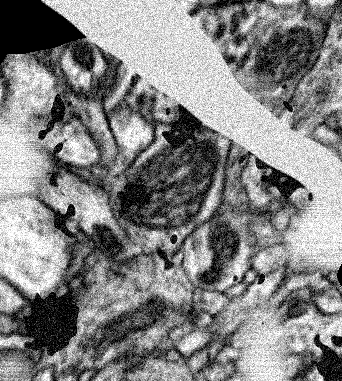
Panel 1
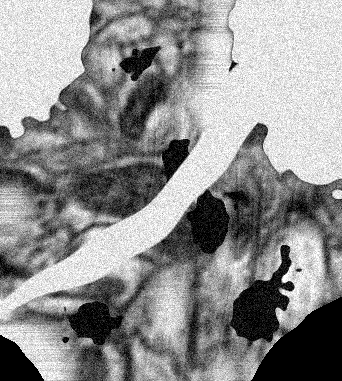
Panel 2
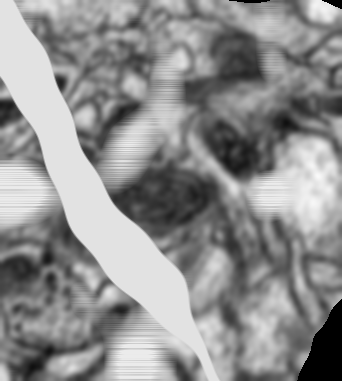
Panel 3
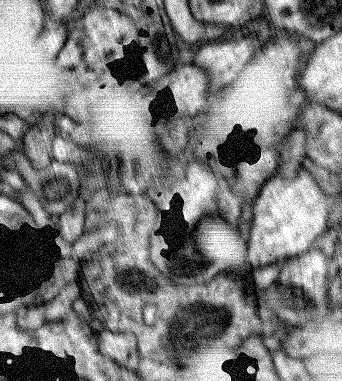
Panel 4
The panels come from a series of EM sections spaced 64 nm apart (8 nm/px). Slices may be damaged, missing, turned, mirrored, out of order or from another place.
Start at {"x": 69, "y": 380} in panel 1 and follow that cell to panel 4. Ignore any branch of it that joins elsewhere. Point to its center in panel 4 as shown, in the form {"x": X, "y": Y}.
{"x": 292, "y": 373}

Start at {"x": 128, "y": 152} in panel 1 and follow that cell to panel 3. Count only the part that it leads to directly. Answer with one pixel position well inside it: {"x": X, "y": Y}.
{"x": 113, "y": 313}

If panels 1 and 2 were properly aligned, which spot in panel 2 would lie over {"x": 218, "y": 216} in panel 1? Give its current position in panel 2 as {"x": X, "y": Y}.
{"x": 122, "y": 150}

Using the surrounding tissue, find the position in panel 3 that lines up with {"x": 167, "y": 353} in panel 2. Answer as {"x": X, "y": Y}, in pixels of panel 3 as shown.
{"x": 218, "y": 310}

